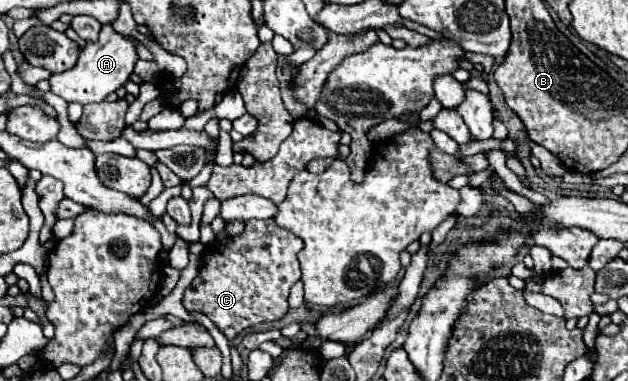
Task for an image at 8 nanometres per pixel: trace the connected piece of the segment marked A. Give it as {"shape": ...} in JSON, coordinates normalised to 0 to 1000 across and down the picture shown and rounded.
{"shape":[[[167,63],[161,73],[158,105],[142,110],[129,142],[123,168],[97,194],[84,194],[78,205],[81,241],[97,252],[104,268],[126,268],[126,273],[142,273],[142,268],[164,268],[174,241],[183,241],[189,226],[196,226],[205,210],[205,194],[212,189],[212,173],[218,163],[218,136],[215,121],[199,105],[193,89],[186,89],[180,71]]]}

